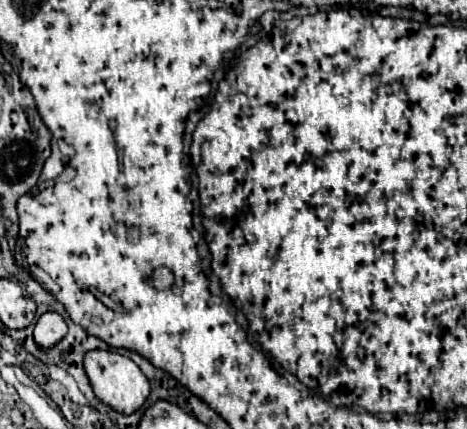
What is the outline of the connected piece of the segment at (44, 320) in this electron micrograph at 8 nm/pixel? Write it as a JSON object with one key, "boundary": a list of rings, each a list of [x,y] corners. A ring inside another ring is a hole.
{"boundary":[[[53,311],[43,313],[35,323],[33,339],[35,339],[35,345],[41,349],[51,349],[65,335],[67,335],[67,323],[63,321],[63,317],[59,313],[53,313]]]}

